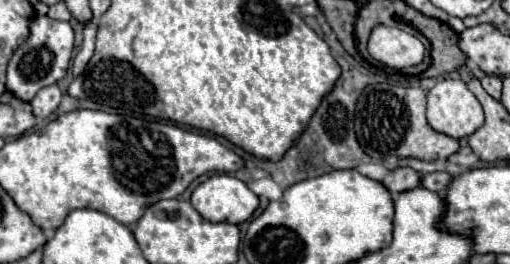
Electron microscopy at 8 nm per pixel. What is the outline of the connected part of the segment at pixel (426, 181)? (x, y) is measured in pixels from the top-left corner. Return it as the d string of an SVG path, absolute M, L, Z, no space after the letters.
M431 172L431 174L425 174L421 178L421 186L427 188L427 190L431 190L431 192L443 194L443 190L449 184L449 180L451 180L451 174L447 174L447 172Z

